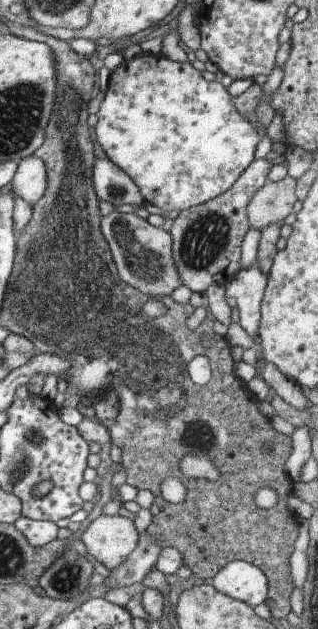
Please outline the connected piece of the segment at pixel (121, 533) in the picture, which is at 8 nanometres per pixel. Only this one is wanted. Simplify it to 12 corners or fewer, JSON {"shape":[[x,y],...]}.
{"shape":[[100,514],[80,540],[112,571],[136,547],[132,520]]}

